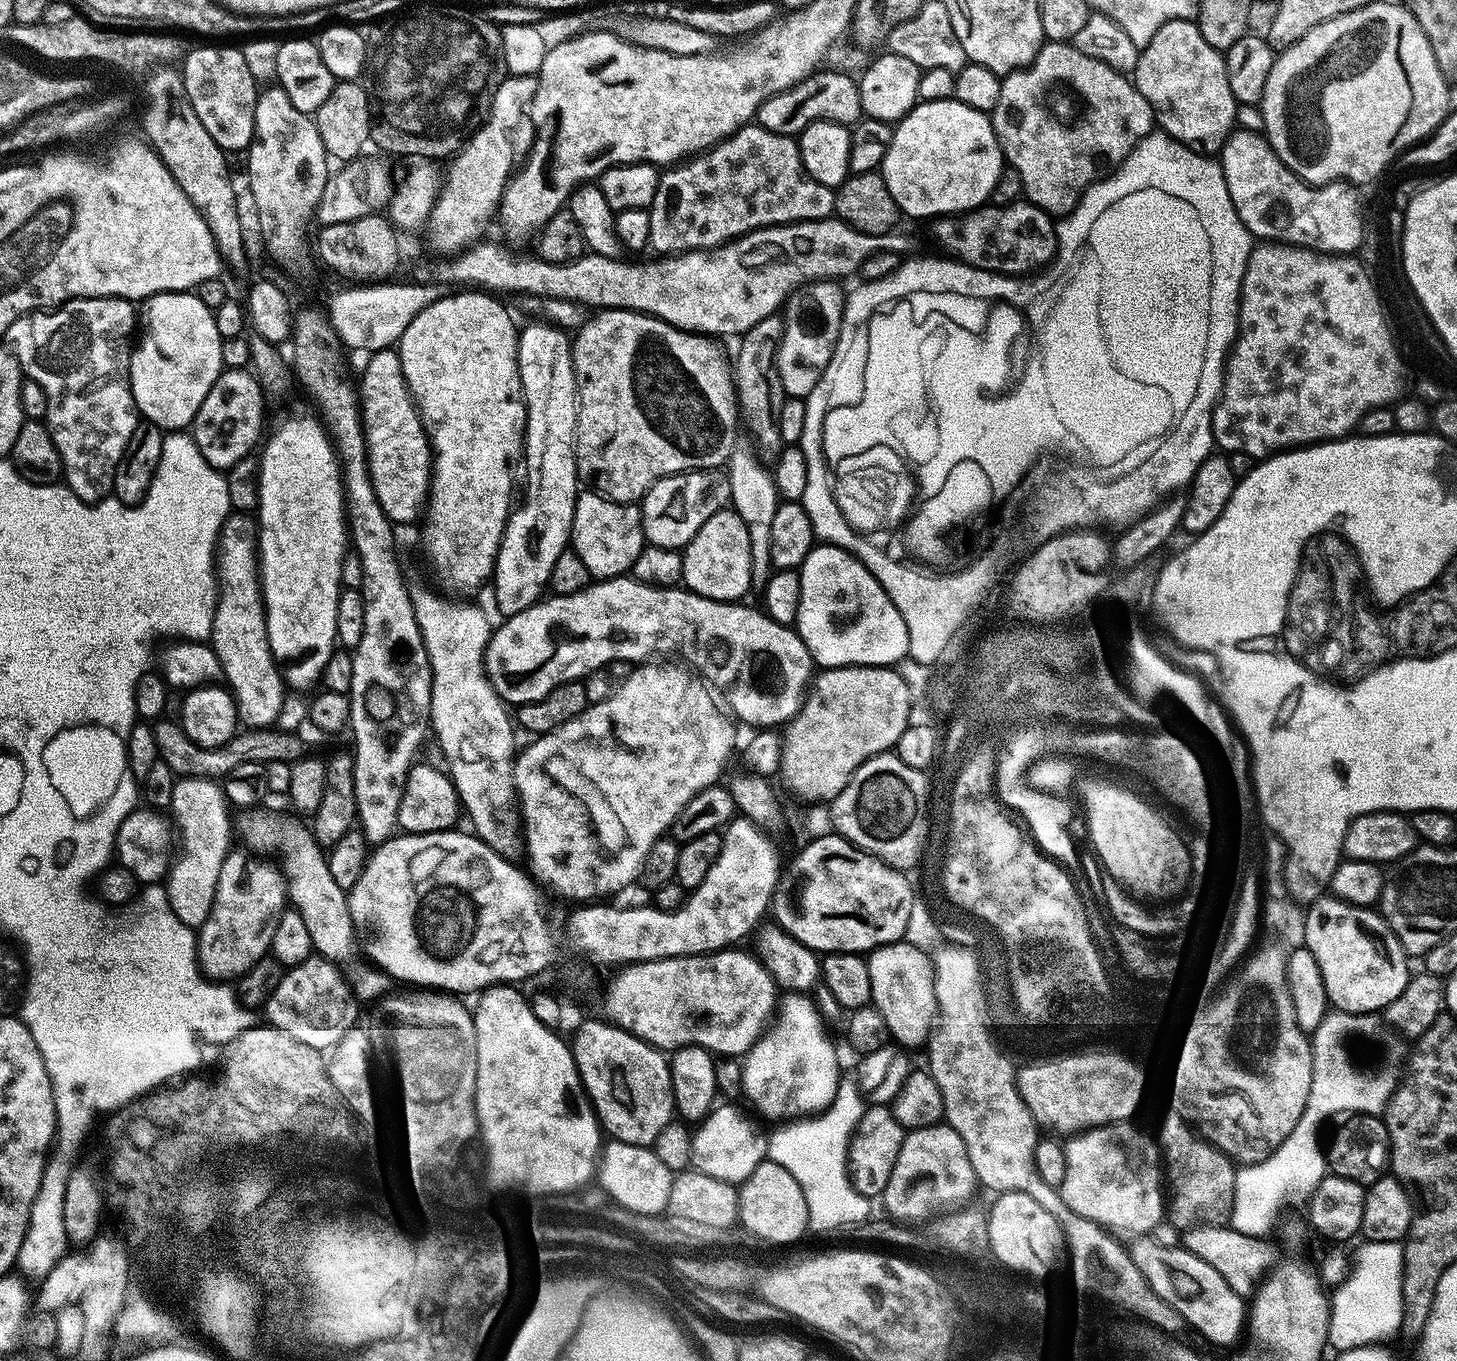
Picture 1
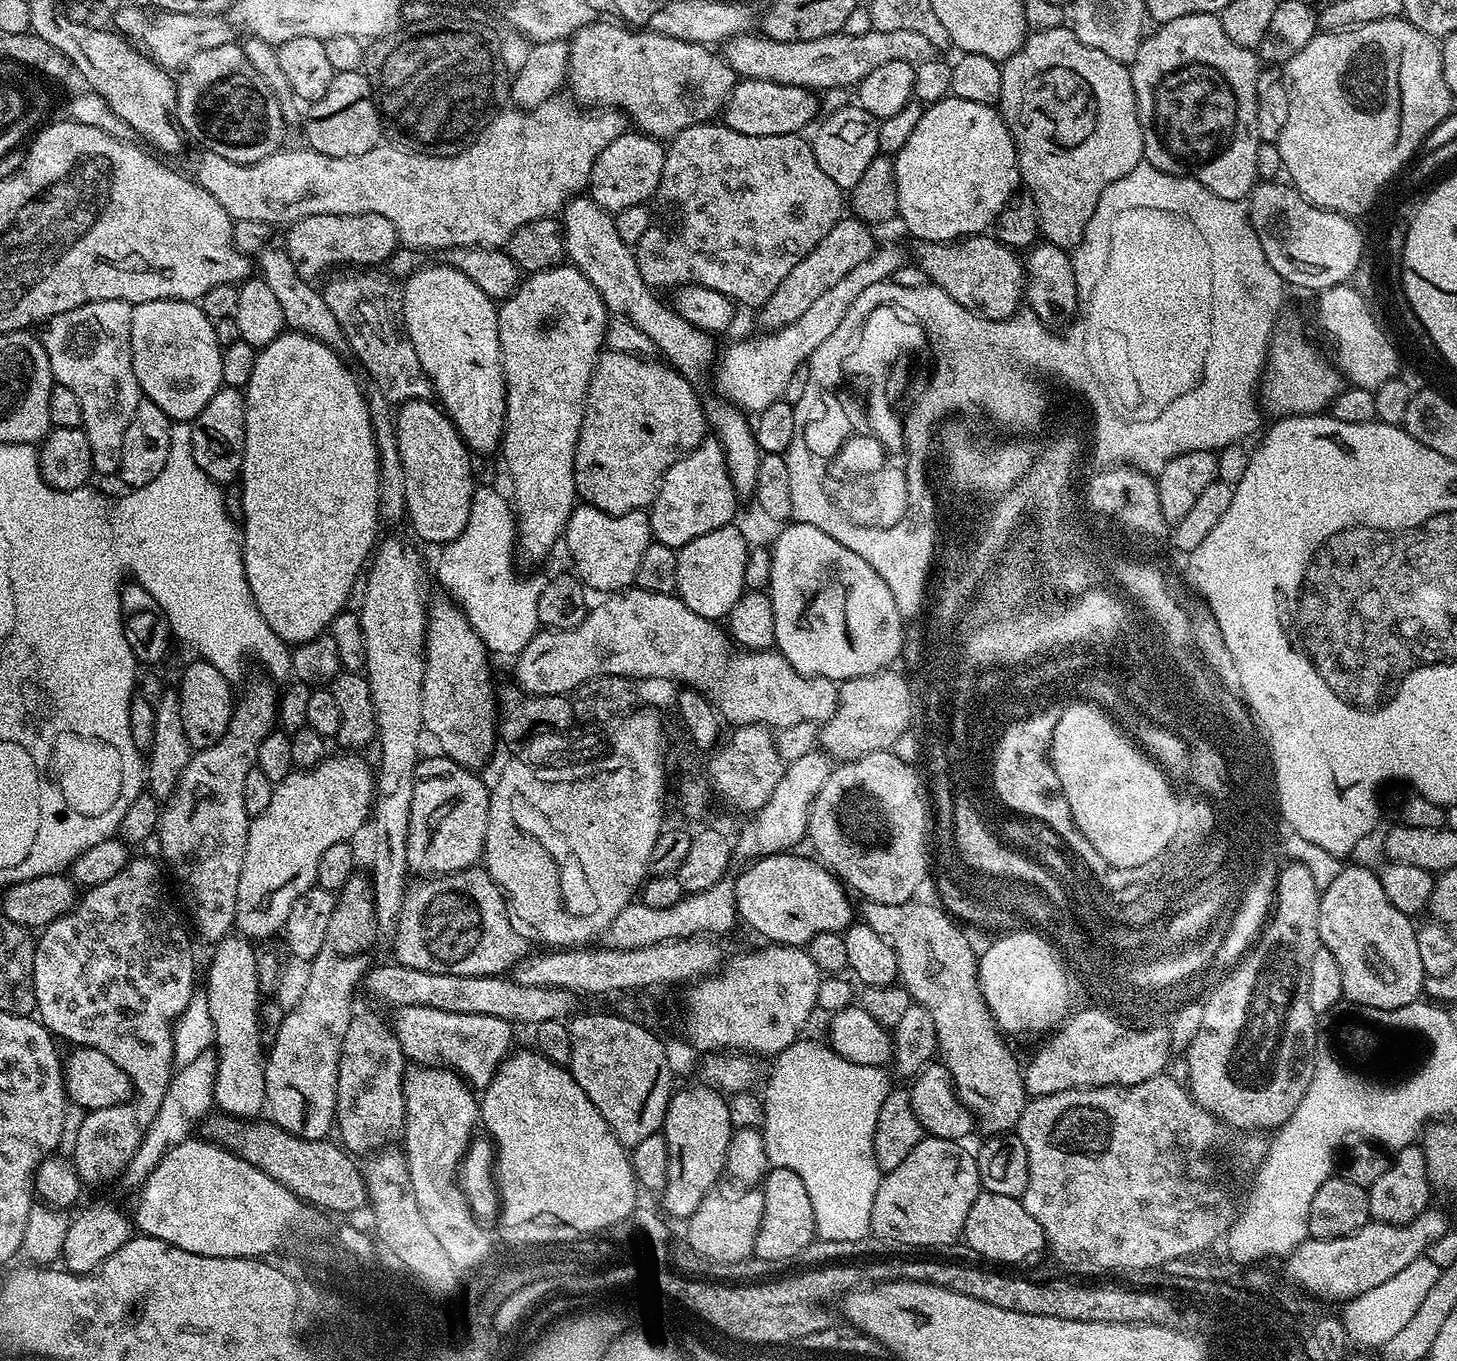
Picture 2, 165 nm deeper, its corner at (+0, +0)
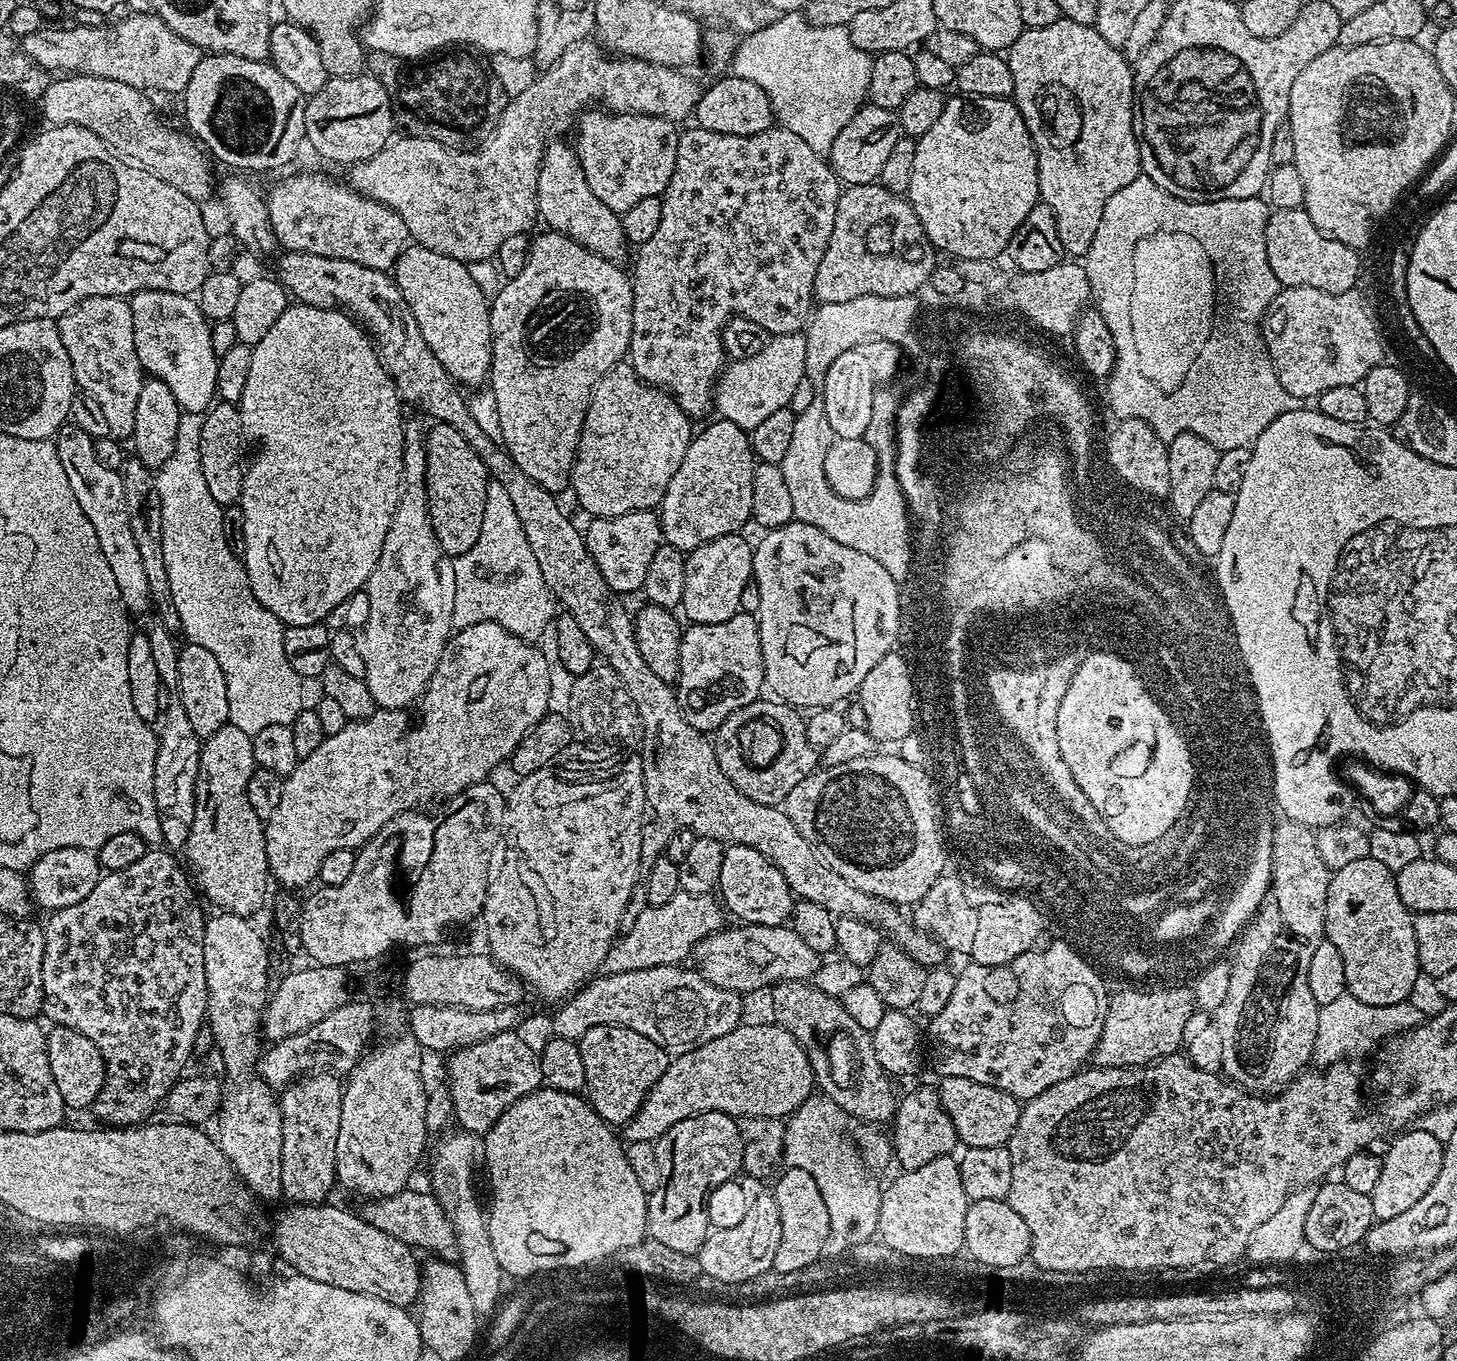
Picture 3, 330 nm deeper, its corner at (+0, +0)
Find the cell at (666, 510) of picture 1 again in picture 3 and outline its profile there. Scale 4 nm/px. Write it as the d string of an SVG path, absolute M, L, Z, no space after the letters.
M721 418L714 420L713 424L706 425L701 432L699 429L693 435L690 446L686 450L686 458L682 458L682 466L674 470L674 478L670 478L670 486L666 486L666 494L658 505L663 543L674 546L686 554L714 538L739 533L740 527L752 520L754 457L749 433L734 422Z

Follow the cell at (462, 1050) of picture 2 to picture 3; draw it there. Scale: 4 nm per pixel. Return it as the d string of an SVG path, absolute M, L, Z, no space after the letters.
M514 1030L496 1034L486 1042L456 1049L447 1057L451 1113L461 1131L487 1135L506 1109L543 1085L539 1055L532 1054L518 1035Z

